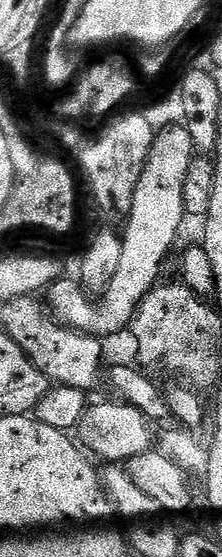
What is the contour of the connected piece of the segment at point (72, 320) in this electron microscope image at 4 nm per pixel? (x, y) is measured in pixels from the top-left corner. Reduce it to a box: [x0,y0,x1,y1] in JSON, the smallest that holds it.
[48,126,194,338]

